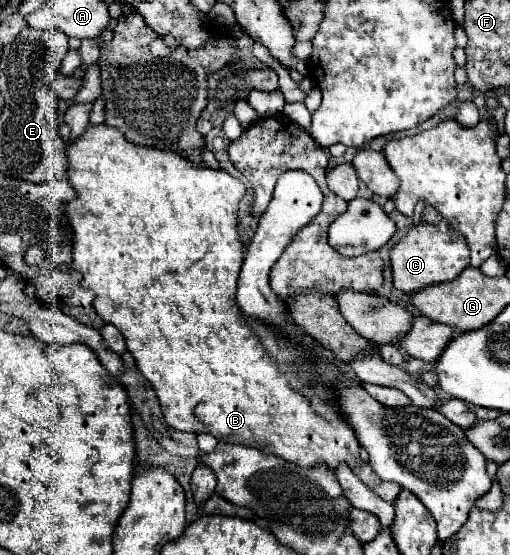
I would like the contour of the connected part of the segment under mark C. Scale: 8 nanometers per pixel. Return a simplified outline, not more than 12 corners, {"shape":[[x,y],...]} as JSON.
{"shape":[[434,207],[392,249],[394,287],[448,283],[470,249]]}

